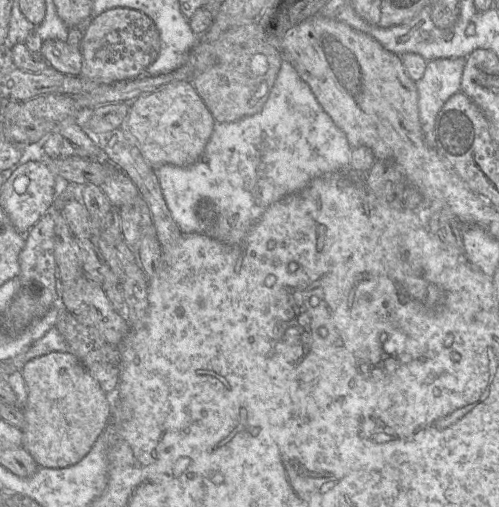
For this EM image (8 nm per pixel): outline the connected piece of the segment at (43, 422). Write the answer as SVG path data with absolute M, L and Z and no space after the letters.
M50 352L22 368L28 398L23 409L22 447L39 467L65 468L78 463L106 430L111 398L70 352Z

